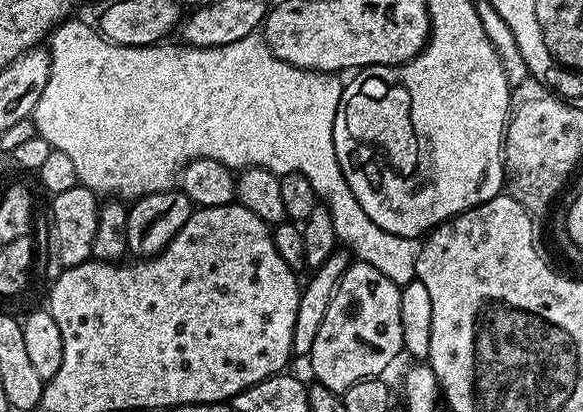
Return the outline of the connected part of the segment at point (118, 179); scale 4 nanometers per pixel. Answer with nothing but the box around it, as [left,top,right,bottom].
[33,17,420,288]

